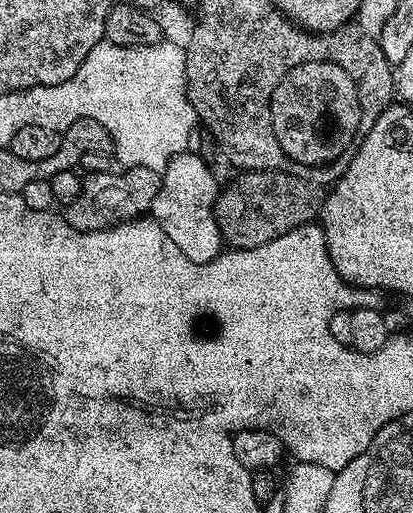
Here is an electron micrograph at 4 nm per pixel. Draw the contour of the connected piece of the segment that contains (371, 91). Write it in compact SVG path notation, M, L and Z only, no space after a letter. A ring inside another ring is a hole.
M346 23L328 34L309 35L306 40L305 56L308 58L334 58L335 62L342 62L351 74L362 82L362 102L366 102L366 122L370 118L378 120L380 115L393 101L394 66L384 55L381 41L372 34L366 34L357 23Z

